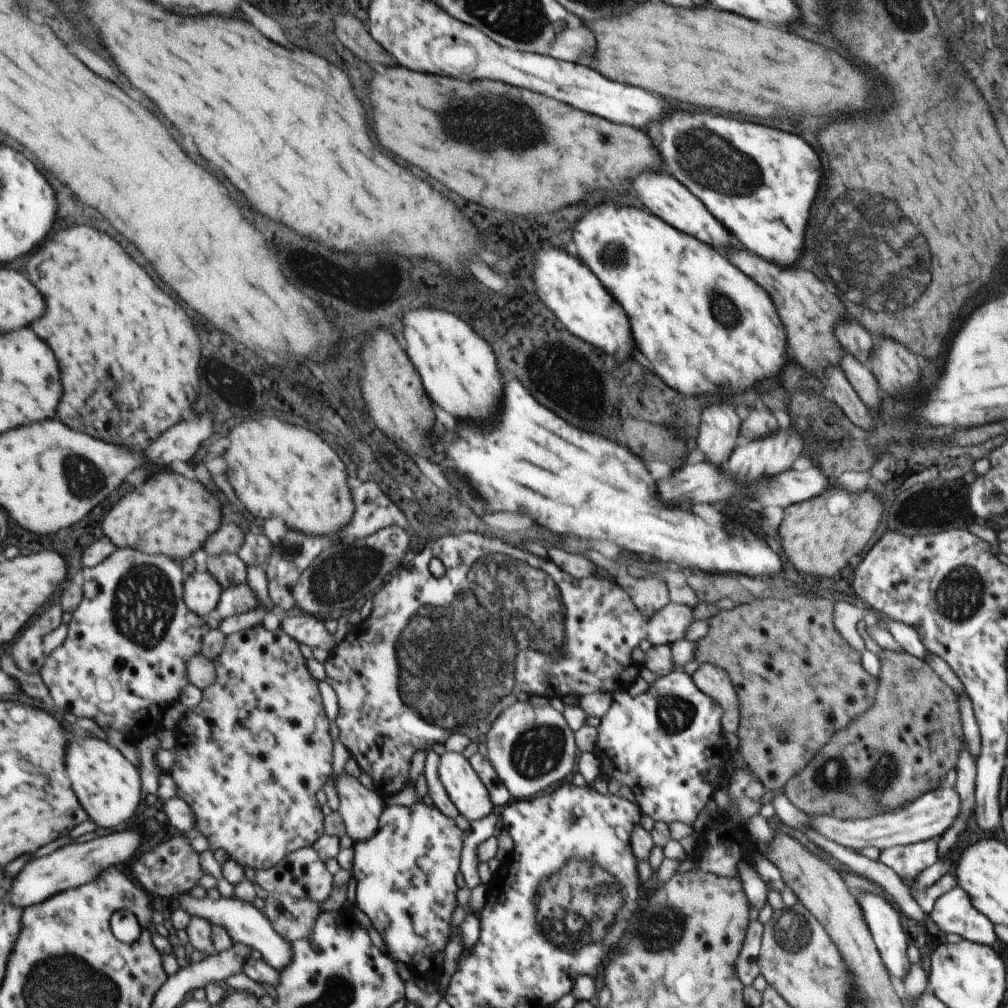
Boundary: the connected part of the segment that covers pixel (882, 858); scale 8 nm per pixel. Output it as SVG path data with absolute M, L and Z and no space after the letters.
M927 839L881 849L878 861L887 865L910 888L914 876L938 860L936 840Z

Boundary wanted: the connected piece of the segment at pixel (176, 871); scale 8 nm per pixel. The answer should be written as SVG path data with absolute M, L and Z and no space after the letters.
M185 835L169 839L153 850L135 856L131 862L131 872L150 894L171 897L174 900L191 892L205 874L201 868L201 853L191 846Z

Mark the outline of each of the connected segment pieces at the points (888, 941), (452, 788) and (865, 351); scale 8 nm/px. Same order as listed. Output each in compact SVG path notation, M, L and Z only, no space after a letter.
M872 892L859 893L857 902L884 967L891 976L902 980L910 964L906 957L905 934L901 929L898 911L882 896Z
M445 751L440 756L437 774L451 802L465 820L474 821L489 815L493 803L487 786L463 755Z
M845 318L836 326L836 337L842 348L863 366L872 353L873 337L862 327Z

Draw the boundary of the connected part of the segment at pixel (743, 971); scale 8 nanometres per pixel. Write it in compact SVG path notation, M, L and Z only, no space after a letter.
M749 920L745 929L745 936L741 943L741 952L735 958L736 975L740 976L741 984L751 985L757 974L760 974L757 966L763 925L757 920Z

